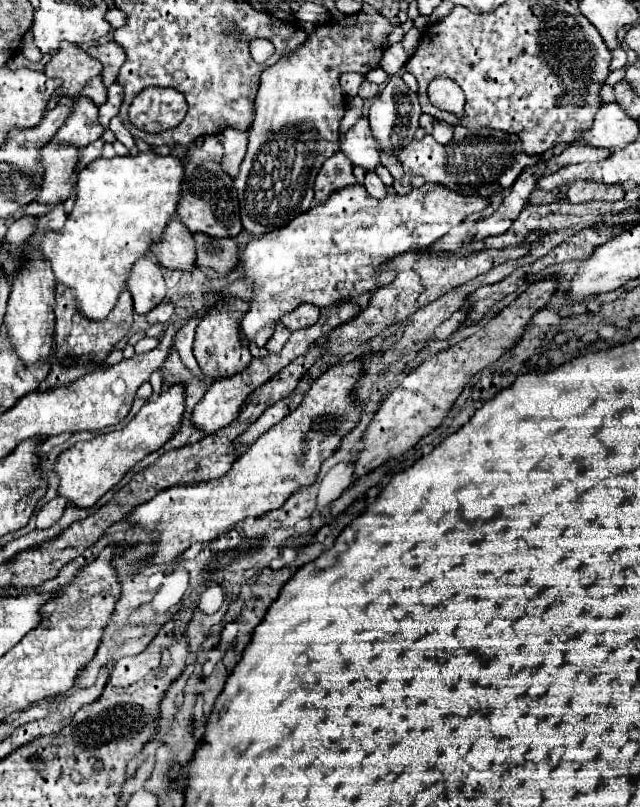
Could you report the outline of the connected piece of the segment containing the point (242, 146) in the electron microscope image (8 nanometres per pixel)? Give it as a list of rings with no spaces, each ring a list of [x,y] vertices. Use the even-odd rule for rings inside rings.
[[[228,126],[226,134],[222,136],[222,144],[226,148],[226,154],[222,158],[222,168],[236,178],[238,174],[238,166],[246,154],[246,144],[248,144],[248,130],[238,130]]]

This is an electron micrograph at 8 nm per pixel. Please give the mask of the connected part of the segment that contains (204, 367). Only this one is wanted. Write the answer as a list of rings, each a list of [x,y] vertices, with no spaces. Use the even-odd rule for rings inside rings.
[[[226,298],[216,302],[216,306],[198,324],[196,340],[194,340],[194,356],[198,360],[200,370],[206,376],[226,378],[236,372],[242,372],[250,364],[252,354],[248,350],[248,342],[246,338],[242,338],[238,330],[238,322],[242,320],[242,314],[246,314],[246,302],[242,298]]]

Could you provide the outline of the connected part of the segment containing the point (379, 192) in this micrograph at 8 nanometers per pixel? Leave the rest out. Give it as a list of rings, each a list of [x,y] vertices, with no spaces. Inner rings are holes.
[[[366,172],[366,178],[364,178],[362,186],[372,194],[372,198],[384,198],[388,194],[386,186],[382,184],[382,180],[378,178],[376,172]]]

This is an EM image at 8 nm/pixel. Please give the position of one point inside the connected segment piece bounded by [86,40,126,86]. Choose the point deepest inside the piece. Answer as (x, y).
(111, 55)

